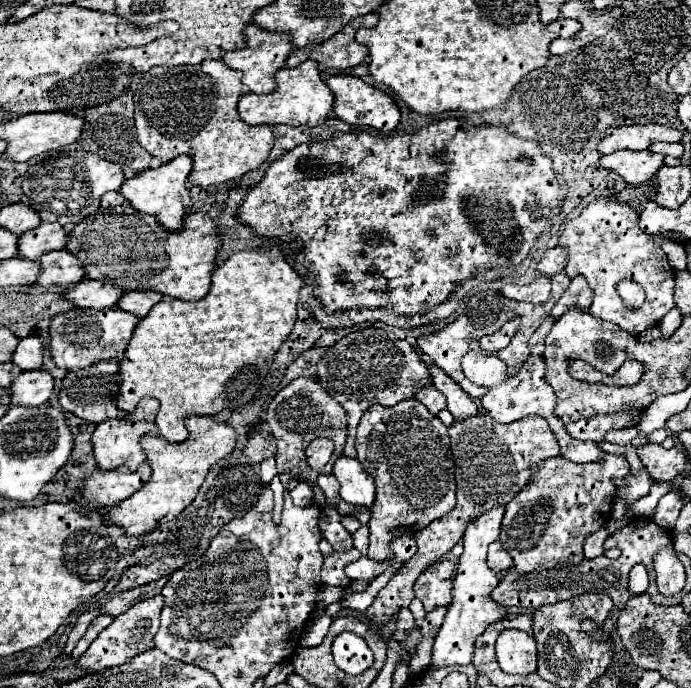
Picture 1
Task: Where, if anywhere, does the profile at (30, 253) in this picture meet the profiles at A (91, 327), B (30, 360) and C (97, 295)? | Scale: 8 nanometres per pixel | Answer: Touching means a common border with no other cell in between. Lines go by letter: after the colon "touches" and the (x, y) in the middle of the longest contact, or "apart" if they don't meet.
A: apart
B: apart
C: apart

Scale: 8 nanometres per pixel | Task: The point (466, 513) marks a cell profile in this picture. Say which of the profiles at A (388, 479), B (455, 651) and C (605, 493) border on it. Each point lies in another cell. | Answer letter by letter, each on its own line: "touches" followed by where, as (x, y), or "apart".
A: touches (454, 483)
B: touches (478, 516)
C: touches (531, 475)

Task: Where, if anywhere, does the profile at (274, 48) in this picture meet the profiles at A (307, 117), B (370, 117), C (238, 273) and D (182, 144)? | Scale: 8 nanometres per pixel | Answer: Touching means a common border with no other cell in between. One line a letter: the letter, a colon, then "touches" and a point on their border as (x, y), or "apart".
A: touches (266, 92)
B: apart
C: apart
D: touches (237, 70)

